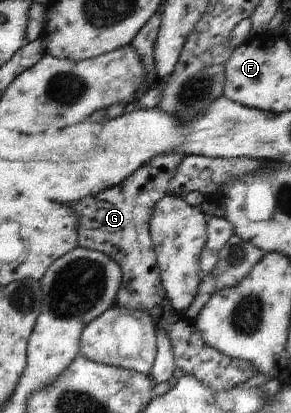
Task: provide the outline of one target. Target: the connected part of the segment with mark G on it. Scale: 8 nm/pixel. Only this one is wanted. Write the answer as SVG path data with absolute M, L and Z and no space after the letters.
M176 153L158 155L118 186L71 202L68 206L77 218L78 247L103 252L122 269L123 281L116 303L127 309L139 309L150 314L156 330L161 329L167 334L175 365L181 368L185 375L192 375L213 391L228 390L252 378L255 375L254 368L242 359L230 358L208 346L193 321L176 318L177 314L173 314L172 306L163 294L160 269L150 238L148 223L152 211L156 203L169 193L170 179L183 157Z

